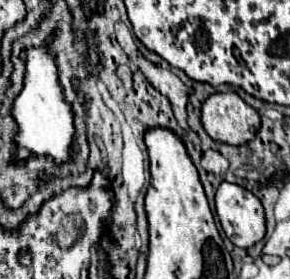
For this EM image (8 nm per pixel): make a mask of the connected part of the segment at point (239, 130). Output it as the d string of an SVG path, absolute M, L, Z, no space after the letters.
M214 93L202 105L202 125L220 143L244 145L256 137L260 115L236 93Z

